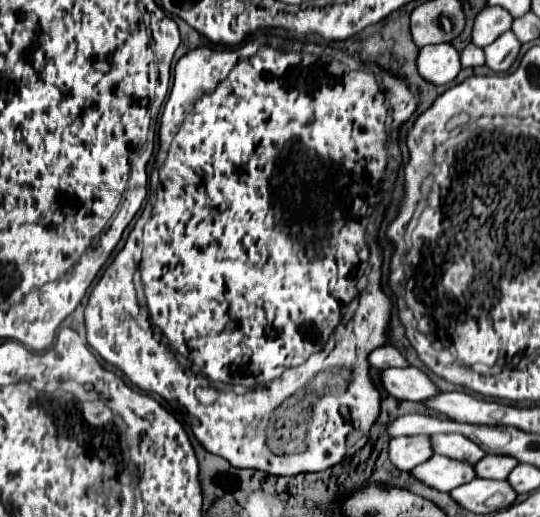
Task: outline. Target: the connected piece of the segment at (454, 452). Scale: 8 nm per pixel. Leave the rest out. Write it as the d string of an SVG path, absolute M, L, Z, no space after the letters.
M460 433L434 435L432 443L436 447L436 453L448 455L452 459L464 459L468 463L478 463L486 455L486 451L482 447L478 447L472 439L468 439Z

